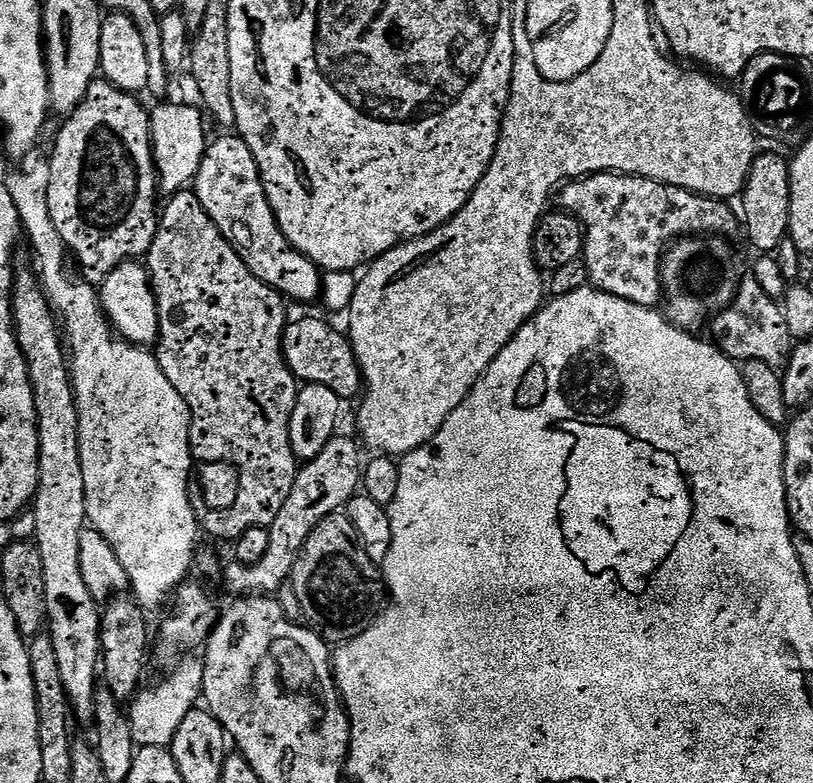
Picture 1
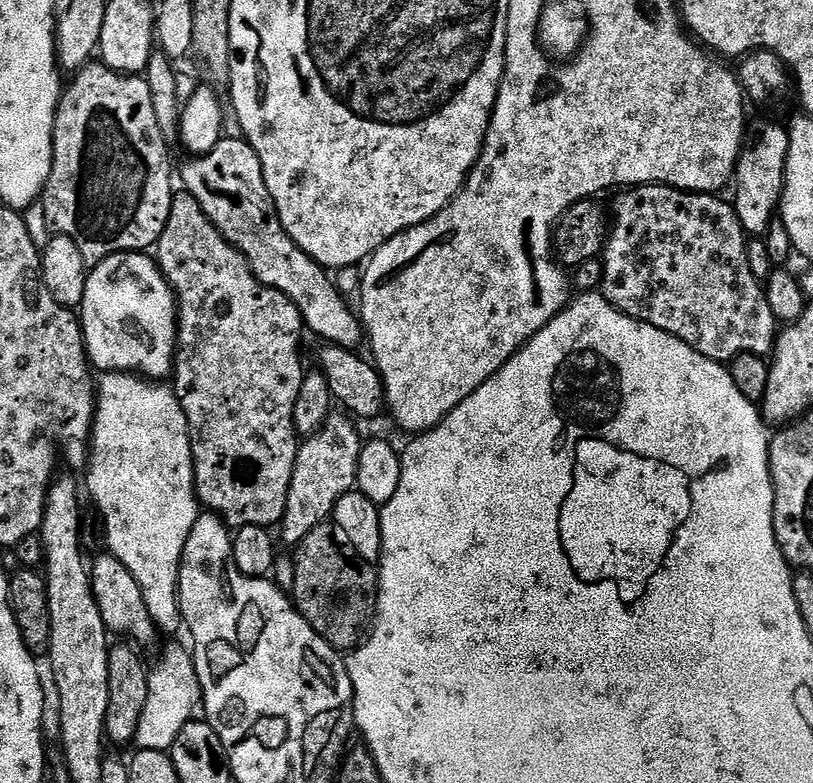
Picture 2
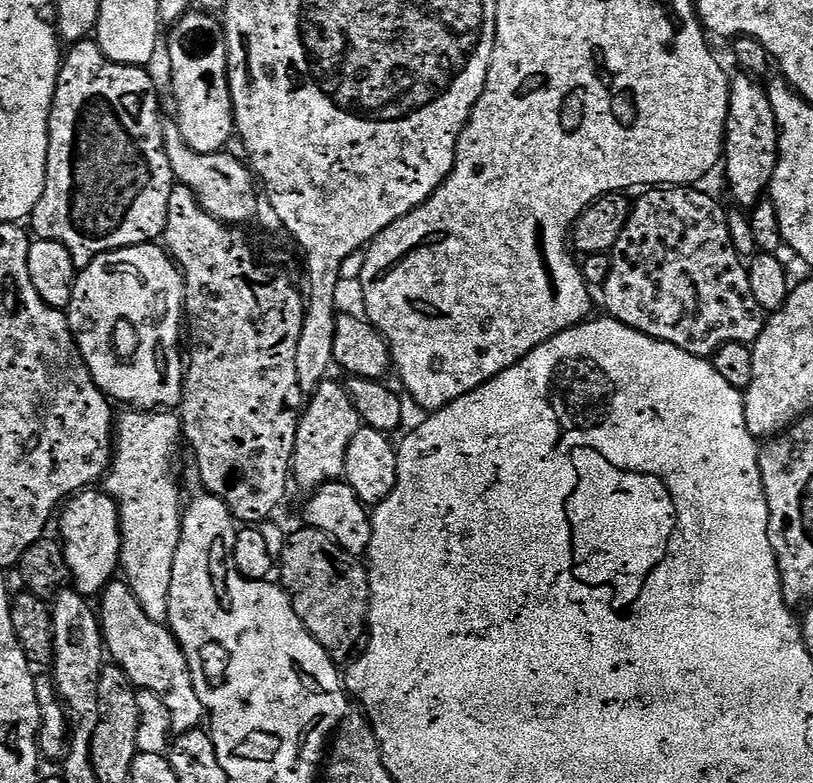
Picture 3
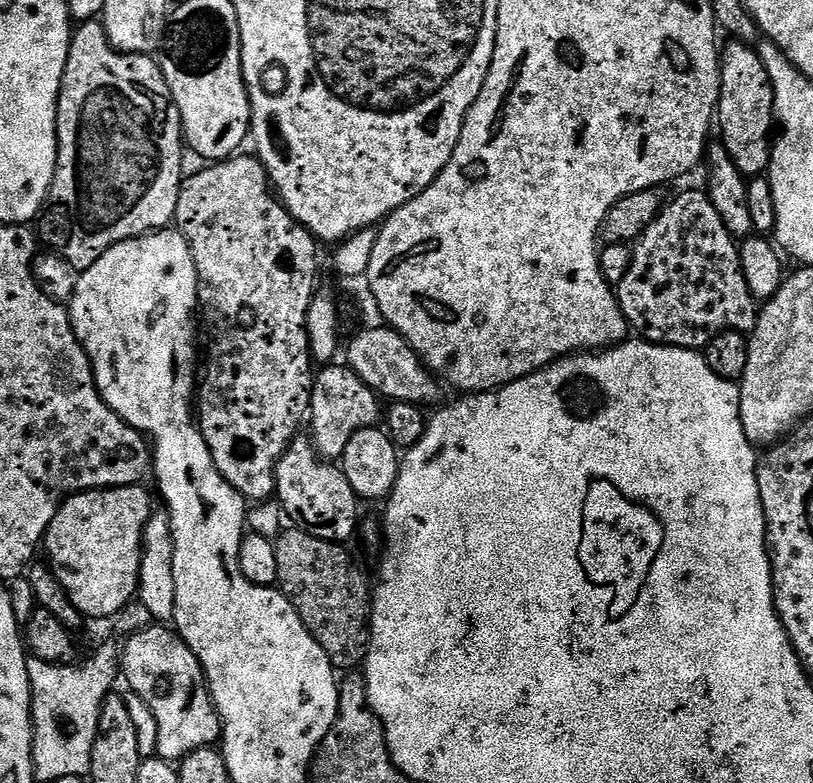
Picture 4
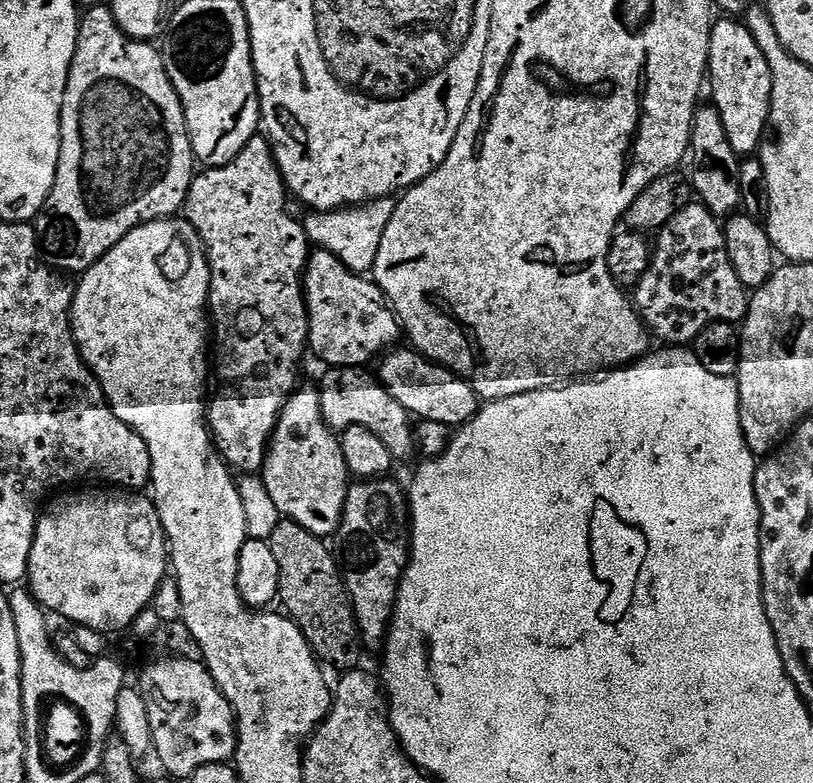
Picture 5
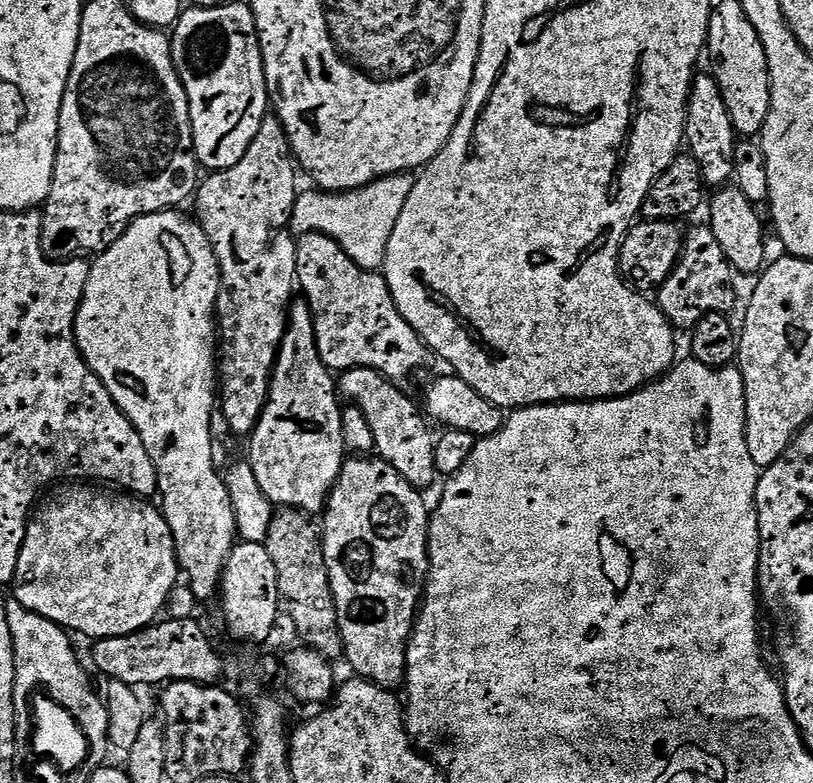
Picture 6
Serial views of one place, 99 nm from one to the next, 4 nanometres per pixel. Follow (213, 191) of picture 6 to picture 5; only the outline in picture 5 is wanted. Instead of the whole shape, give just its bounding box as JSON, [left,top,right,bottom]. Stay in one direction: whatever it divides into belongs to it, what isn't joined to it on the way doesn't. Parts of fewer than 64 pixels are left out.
[182,134,310,474]

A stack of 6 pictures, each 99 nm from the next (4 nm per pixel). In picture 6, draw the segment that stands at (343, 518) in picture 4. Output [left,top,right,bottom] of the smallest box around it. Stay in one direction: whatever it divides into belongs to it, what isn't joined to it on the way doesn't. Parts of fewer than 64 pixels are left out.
[246,298,346,514]

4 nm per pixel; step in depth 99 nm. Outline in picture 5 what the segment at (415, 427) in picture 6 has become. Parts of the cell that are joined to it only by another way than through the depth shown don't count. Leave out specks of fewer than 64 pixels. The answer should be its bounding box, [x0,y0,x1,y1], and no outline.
[318,368,417,461]

